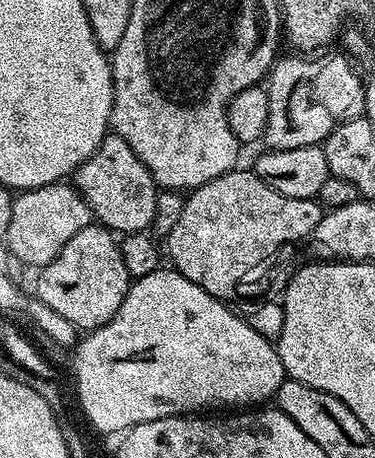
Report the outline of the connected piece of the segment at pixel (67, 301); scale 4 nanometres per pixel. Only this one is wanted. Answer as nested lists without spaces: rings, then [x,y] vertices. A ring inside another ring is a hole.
[[[98,223],[77,231],[77,235],[65,243],[55,260],[42,266],[38,273],[38,300],[53,307],[57,315],[65,315],[65,319],[83,331],[97,329],[113,319],[113,315],[117,315],[117,307],[121,307],[133,280],[131,272],[125,267],[123,251],[116,234]]]

